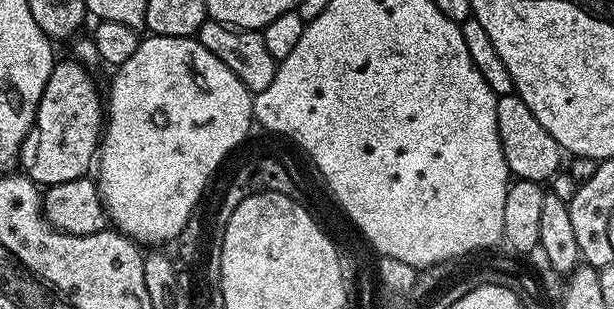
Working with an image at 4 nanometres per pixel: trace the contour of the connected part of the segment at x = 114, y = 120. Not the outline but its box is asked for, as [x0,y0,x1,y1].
[97,34,253,245]

